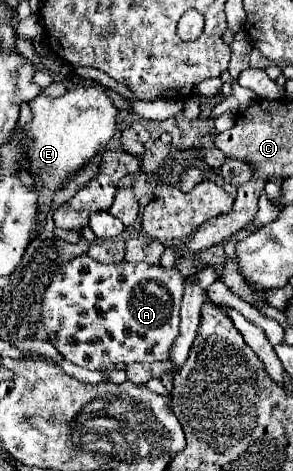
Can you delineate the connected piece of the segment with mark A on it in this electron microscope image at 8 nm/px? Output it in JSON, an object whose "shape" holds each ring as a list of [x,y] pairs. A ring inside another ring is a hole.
{"shape":[[[79,256],[67,262],[43,292],[41,322],[57,352],[89,370],[117,362],[155,362],[169,358],[171,344],[179,336],[181,300],[183,276],[177,268],[163,270],[145,262],[101,264]]]}

